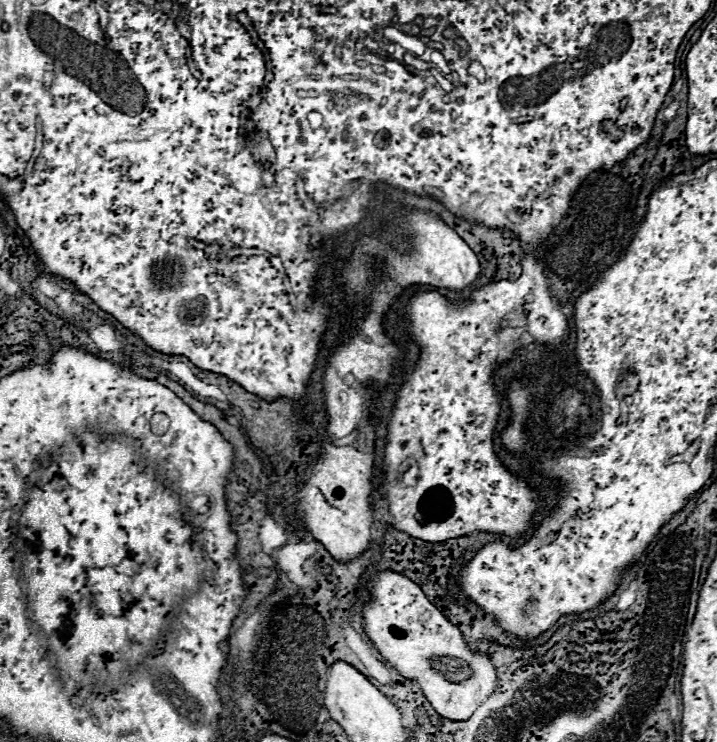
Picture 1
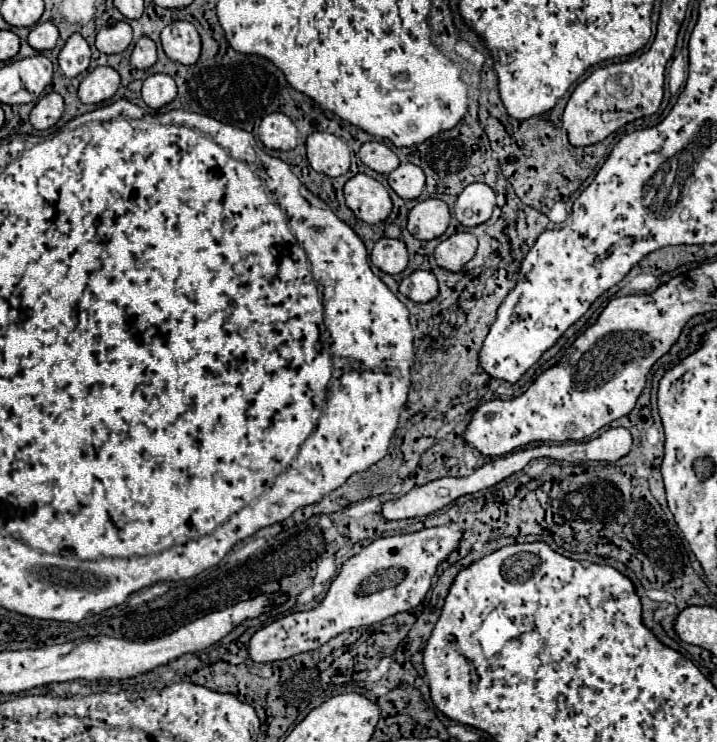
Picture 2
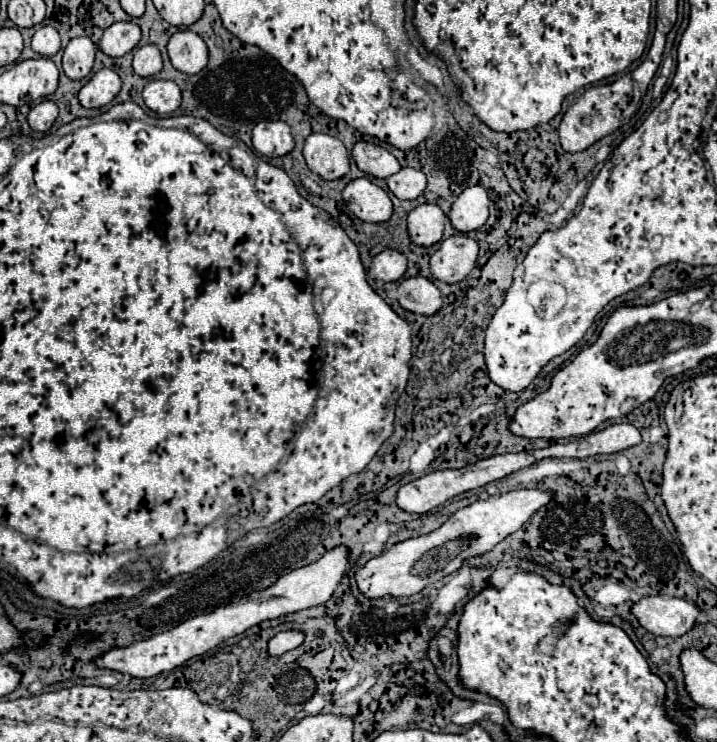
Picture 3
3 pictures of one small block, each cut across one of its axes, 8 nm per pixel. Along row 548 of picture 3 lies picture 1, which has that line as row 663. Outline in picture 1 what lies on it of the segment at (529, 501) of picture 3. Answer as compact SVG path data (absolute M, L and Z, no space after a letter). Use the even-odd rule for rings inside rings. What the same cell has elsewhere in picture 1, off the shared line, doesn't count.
M380 570L370 576L370 588L370 598L362 604L362 628L374 648L400 676L420 684L424 696L440 716L456 722L468 720L494 692L496 670L490 658L470 652L460 630L430 604L422 588L410 578L394 570Z

